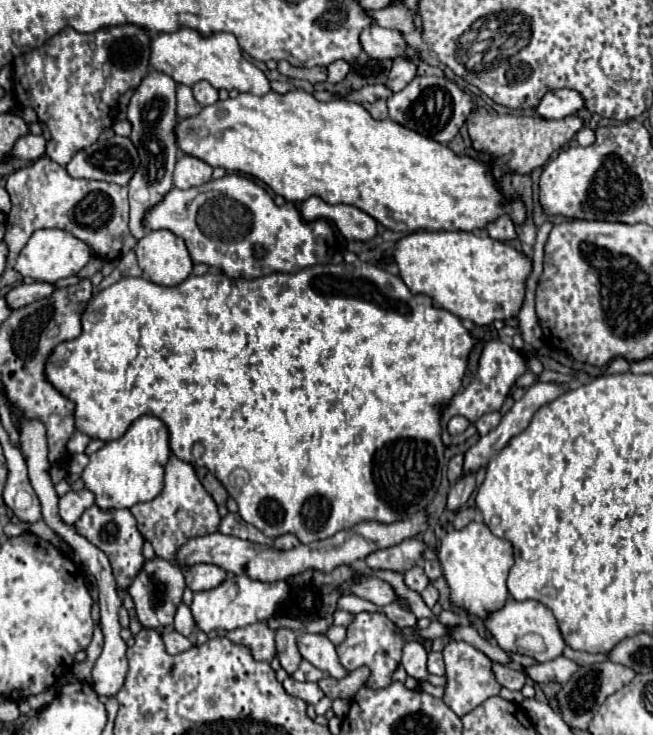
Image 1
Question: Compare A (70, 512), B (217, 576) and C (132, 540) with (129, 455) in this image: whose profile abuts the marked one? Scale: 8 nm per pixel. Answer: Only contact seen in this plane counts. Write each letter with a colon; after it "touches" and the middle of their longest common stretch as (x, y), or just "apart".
A: touches (92, 492)
B: apart
C: touches (111, 508)

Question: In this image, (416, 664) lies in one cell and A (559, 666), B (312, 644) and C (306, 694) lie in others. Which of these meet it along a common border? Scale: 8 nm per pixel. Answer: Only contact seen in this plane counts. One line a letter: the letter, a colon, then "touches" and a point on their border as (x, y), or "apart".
A: apart
B: apart
C: apart

